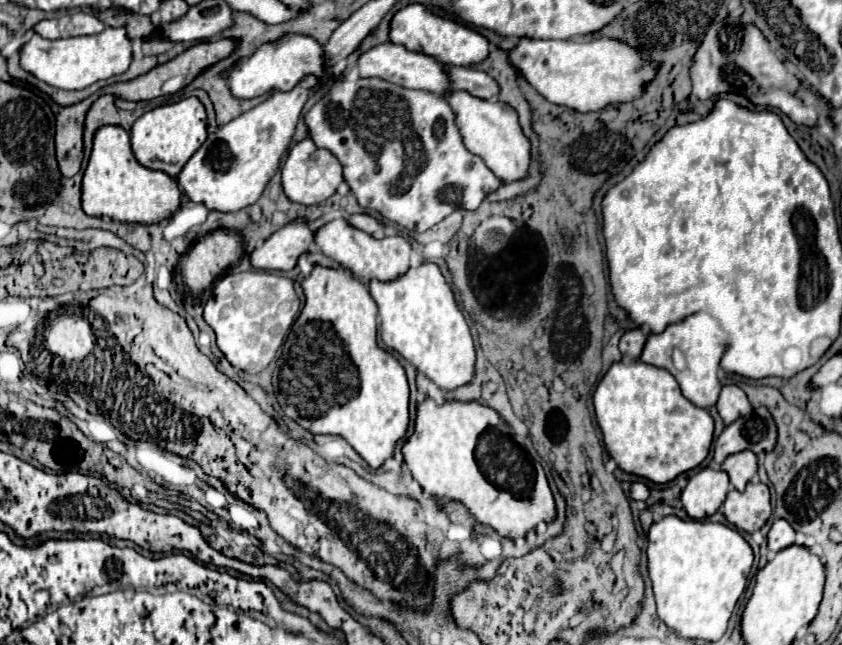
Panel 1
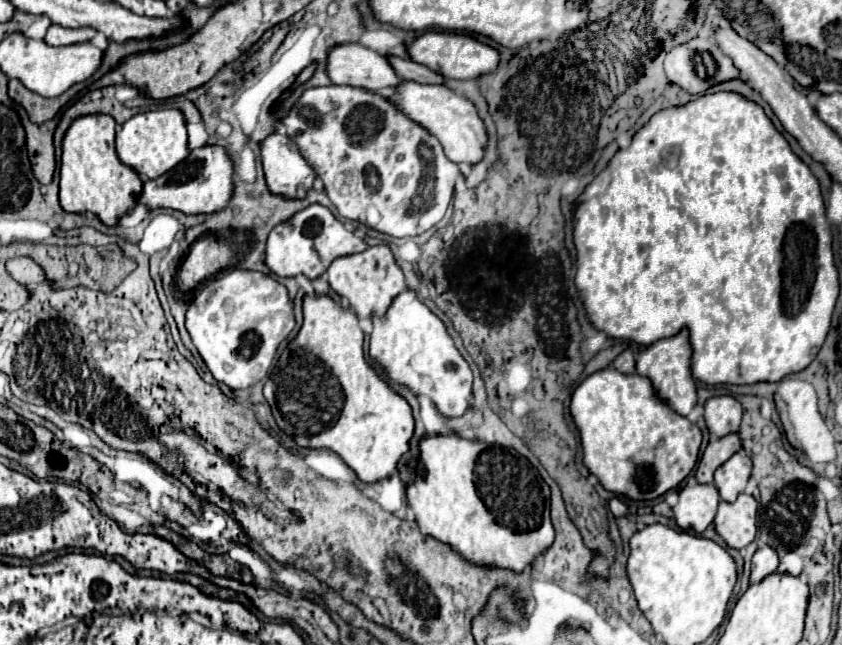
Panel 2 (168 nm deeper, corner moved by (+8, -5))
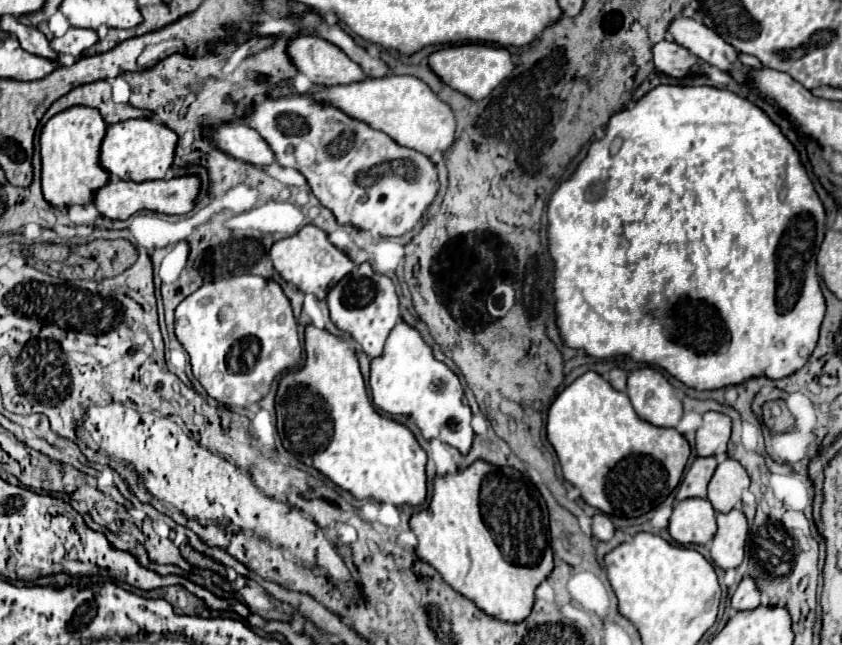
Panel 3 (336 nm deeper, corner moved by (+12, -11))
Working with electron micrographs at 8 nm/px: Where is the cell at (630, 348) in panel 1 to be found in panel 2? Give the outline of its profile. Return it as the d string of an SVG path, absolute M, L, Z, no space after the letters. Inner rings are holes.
M625 349L623 353L619 353L613 361L613 367L619 369L621 373L635 373L635 355L631 349Z

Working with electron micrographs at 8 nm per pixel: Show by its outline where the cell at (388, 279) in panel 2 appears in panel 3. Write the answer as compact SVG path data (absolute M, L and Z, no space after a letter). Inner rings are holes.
M369 263L355 267L347 277L343 277L329 293L327 305L331 311L331 321L335 327L351 335L371 359L383 353L383 345L395 323L399 321L399 297L395 285L389 277L377 275Z

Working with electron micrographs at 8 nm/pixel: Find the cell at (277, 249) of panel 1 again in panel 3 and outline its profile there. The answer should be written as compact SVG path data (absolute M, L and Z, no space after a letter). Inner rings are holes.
M307 225L299 233L277 241L271 247L271 261L275 271L285 281L293 283L303 293L313 293L317 299L323 301L327 299L327 291L331 291L331 287L335 287L335 283L339 283L339 279L349 275L351 269L355 267L351 259L345 253L341 253L337 247L333 247L327 235L315 225Z

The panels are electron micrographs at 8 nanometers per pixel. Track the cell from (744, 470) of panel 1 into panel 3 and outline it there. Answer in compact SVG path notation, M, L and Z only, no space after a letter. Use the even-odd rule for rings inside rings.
M725 457L719 461L711 481L709 481L709 495L713 509L719 513L727 513L741 505L741 493L749 487L749 475L743 465L735 459Z

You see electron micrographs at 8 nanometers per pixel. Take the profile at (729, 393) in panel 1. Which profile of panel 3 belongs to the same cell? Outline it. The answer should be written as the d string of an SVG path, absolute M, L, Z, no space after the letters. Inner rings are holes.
M709 411L703 415L703 425L697 429L695 449L699 457L723 457L731 435L731 419L723 413Z

